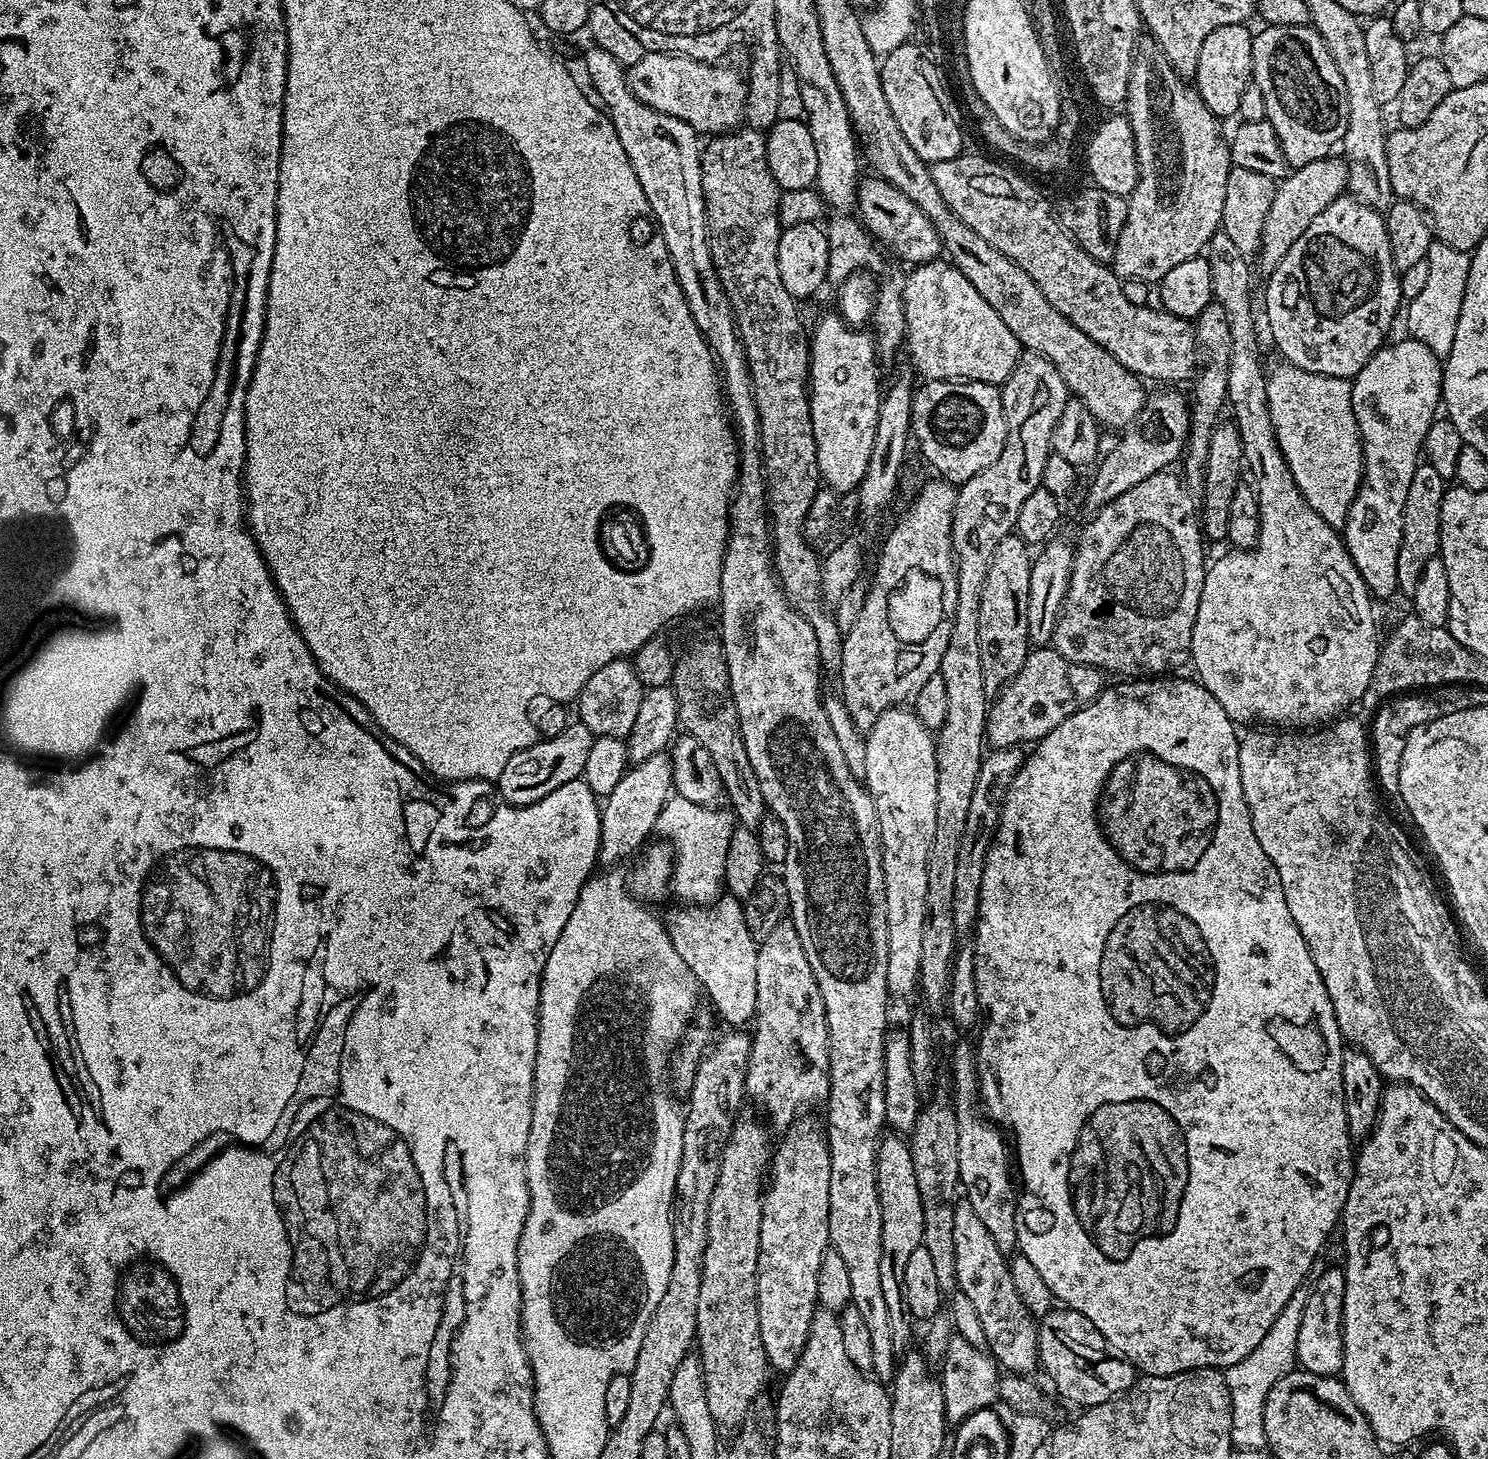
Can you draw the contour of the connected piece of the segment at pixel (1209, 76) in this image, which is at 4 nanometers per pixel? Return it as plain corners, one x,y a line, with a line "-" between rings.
1248,24
1218,26
1218,30
1210,30
1206,42
1202,42
1194,87
1200,93
1204,105
1218,118
1235,117
1243,91
1246,90
1248,84
1253,83
1252,37
1254,32
1250,29

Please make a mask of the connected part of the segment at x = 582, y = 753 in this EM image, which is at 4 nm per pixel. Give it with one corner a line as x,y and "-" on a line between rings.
579,722
569,723
556,737
537,739
536,743
523,748
514,754
514,758
510,758
510,762
506,762
506,770
502,770
498,781
500,797
507,804
521,808
527,804
539,804
546,794
558,790
558,786
581,779
593,739
592,731

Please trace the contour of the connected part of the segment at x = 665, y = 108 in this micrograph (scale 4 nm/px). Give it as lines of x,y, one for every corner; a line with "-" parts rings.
645,51
638,62
627,65
626,71
628,85
638,102
662,114
682,118
682,122
694,126
697,134
724,134
745,119
748,102
745,77
724,66
720,62
695,60
671,52

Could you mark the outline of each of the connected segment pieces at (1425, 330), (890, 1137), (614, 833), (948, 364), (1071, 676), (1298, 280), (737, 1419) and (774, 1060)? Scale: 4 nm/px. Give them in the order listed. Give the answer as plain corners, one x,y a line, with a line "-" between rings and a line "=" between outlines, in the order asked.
1433,239
1428,251
1430,271
1426,273
1426,283
1423,284
1418,298
1407,301
1408,331
1407,335
1428,346
1439,358
1446,358
1450,354
1450,346
1454,346
1454,334
1458,330
1458,314
1462,314
1462,298
1466,298
1466,278
1470,274
1472,265
1471,255
1462,250
1454,250
1454,246
1446,246
1446,242
=
888,1134
881,1139
876,1151
876,1181
878,1202
882,1210
882,1295
886,1297
886,1310
890,1310
890,1334
894,1334
894,1346
898,1350
904,1350
912,1340
914,1321
904,1301
902,1273
906,1270
910,1254
924,1243
922,1194
918,1194
918,1174
914,1174
914,1158
907,1139
896,1134
=
659,752
646,762
632,764
624,773
622,782
618,782
618,786
614,786
614,790
603,797
600,809
599,863
605,869
615,869
623,860
631,861
649,843
648,835
656,832
664,803
669,800
672,791
672,757
=
937,258
934,260
925,260
923,264
917,264
911,269
905,280
902,280
902,291
904,294
904,313
906,314
906,356
912,359
911,367
914,369
917,377
929,380
973,380
974,382
982,382
983,384
1003,385
1008,375
1014,370
1014,366
1020,361
1022,349
1018,338
1014,338
1014,334
1010,334
1006,322
1002,322
1002,318
998,318
998,313
992,309
990,302
986,302
986,298
982,298
982,294
978,294
978,290
974,290
974,286
970,286
970,282
966,282
966,278
952,265
947,259
=
1051,646
1031,649
1018,674
991,701
986,740
993,749
1032,746
1050,734
1054,726
1066,722
1070,714
1087,708
1105,691
1105,673
1078,662
1070,662
=
1343,194
1322,210
1314,222
1307,227
1294,246
1290,247
1289,253
1282,258
1282,262
1267,277
1268,289
1264,292
1264,312
1268,315
1268,328
1272,331
1272,340
1276,343
1276,348
1281,352
1283,359
1296,368
1301,368
1314,374
1326,374
1334,378
1343,380
1353,378
1372,359
1372,355
1383,348
1389,339
1388,331
1392,328
1392,323
1396,320
1396,311
1401,311
1402,297
1400,294
1400,272
1394,266
1394,254
1390,254
1390,238
1384,225
1384,216
1377,209
1366,206
1358,202
1352,195
=
741,1107
731,1137
723,1148
718,1182
710,1198
702,1290
698,1290
695,1347
702,1362
710,1414
721,1429
739,1429
749,1419
748,1411
759,1398
770,1373
768,1355
760,1337
756,1275
762,1226
760,1202
764,1190
760,1175
763,1172
765,1175
772,1148
768,1146
771,1131
762,1122
760,1125
758,1118
759,1113
753,1107
=
786,919
770,934
766,934
764,940
759,941
756,949
758,958
758,1006
754,1017
754,1027
751,1029
752,1049
748,1059
748,1073
744,1083
744,1091
750,1097
751,1103
758,1106
759,1111
768,1115
767,1123
773,1129
787,1130
796,1120
805,1115
814,1104
823,1105
828,1098
828,1023
826,1022
826,1006
822,1002
822,990
818,990
818,982
814,978
814,970
810,970
810,962
806,962
806,950
802,950
802,938
798,938
798,930
794,930
791,919

